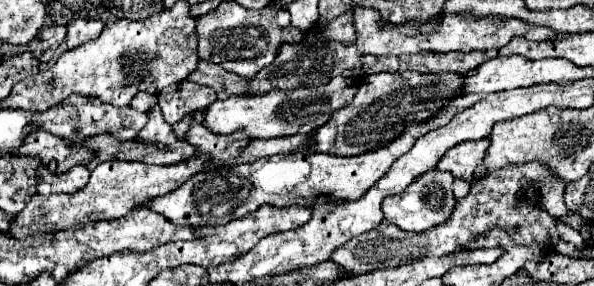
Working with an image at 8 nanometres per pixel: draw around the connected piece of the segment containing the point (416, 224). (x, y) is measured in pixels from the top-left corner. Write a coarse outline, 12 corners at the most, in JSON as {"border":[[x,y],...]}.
{"border":[[428,170],[384,198],[384,218],[406,232],[446,222],[450,172]]}

